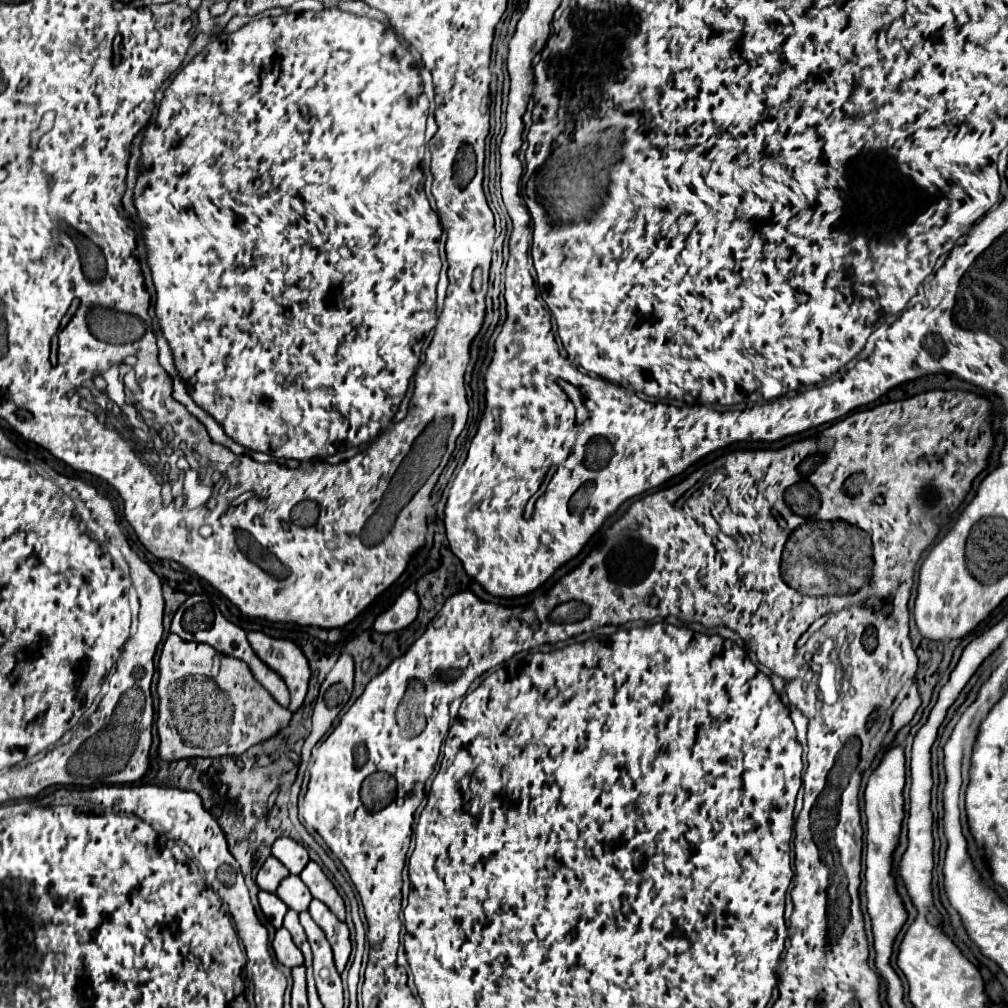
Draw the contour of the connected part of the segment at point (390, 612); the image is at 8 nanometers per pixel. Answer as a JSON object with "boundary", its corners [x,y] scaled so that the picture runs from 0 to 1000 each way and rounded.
{"boundary":[[[403,584],[387,604],[383,604],[381,608],[377,608],[373,612],[371,624],[375,628],[391,628],[391,626],[403,624],[413,614],[415,602],[417,602],[415,590],[407,584]]]}

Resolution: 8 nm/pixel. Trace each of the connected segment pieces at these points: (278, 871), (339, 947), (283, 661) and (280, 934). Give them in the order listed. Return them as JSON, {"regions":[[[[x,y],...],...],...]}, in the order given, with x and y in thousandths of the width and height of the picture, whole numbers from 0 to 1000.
{"regions":[[[[266,850],[262,854],[262,858],[258,860],[256,864],[256,870],[254,870],[254,876],[260,884],[268,884],[268,886],[274,886],[276,878],[280,872],[284,872],[288,868],[288,864],[274,852],[274,850]]],[[[310,892],[306,904],[308,904],[310,912],[313,914],[313,918],[323,926],[323,932],[327,934],[329,943],[331,943],[333,961],[335,961],[335,965],[339,965],[345,955],[345,949],[347,949],[347,932],[345,932],[347,928],[345,928],[343,916],[337,914],[321,896],[317,896],[313,892]]],[[[248,626],[246,636],[252,644],[252,648],[262,656],[270,666],[274,666],[282,678],[288,684],[288,699],[286,703],[292,707],[300,701],[304,686],[306,686],[306,674],[308,674],[308,662],[298,646],[298,642],[284,634],[270,634],[262,628]]],[[[276,922],[274,924],[274,930],[270,934],[270,939],[272,939],[272,945],[274,945],[274,951],[276,955],[280,955],[282,959],[296,959],[302,955],[302,949],[298,945],[298,941],[292,938],[286,922]]]]}

